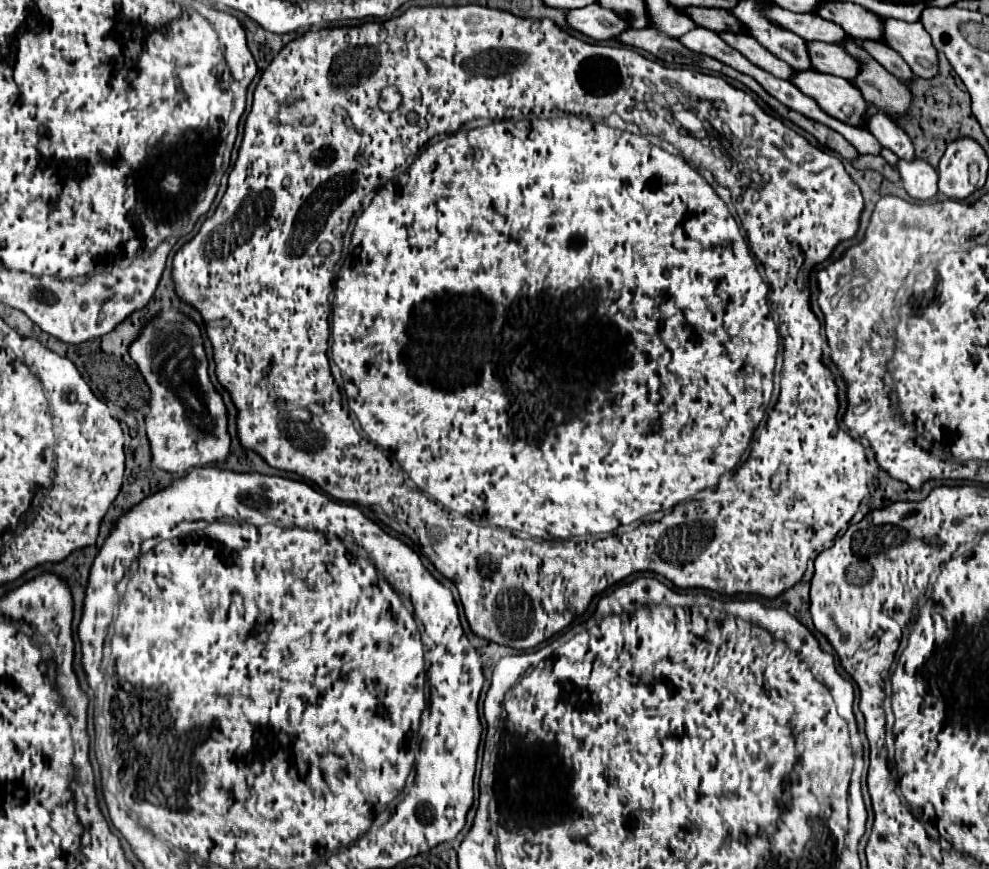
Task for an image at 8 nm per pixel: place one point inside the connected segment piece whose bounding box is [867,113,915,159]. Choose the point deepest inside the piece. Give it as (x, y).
(889, 134)

